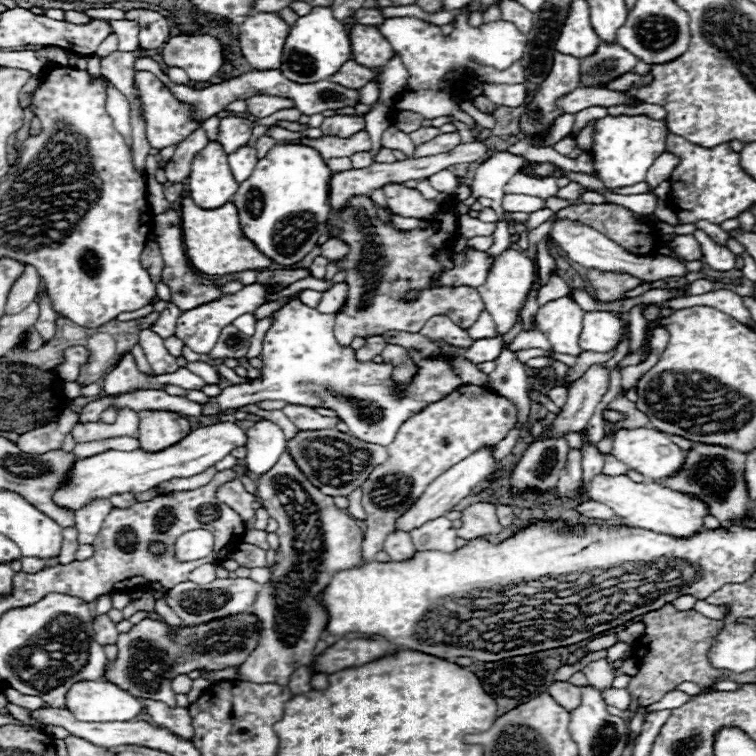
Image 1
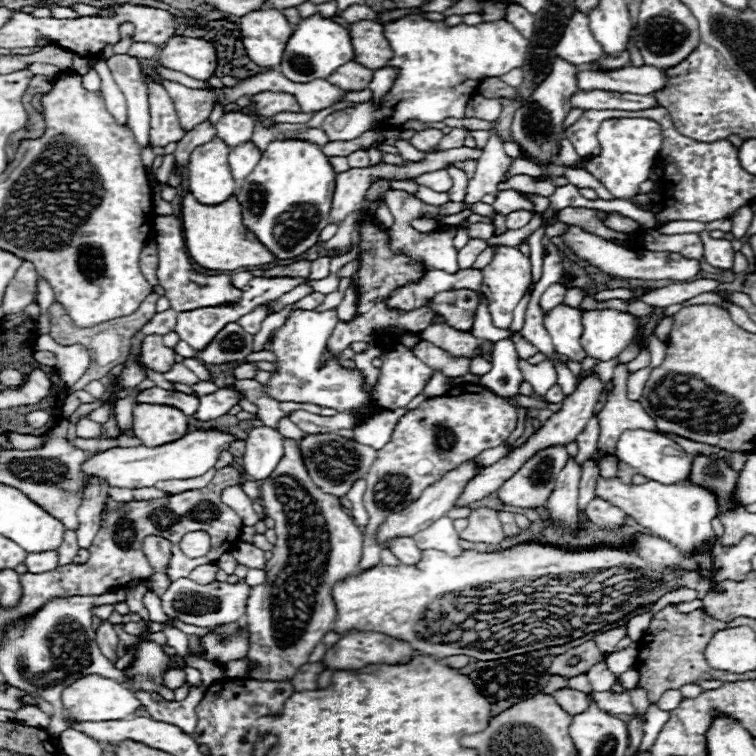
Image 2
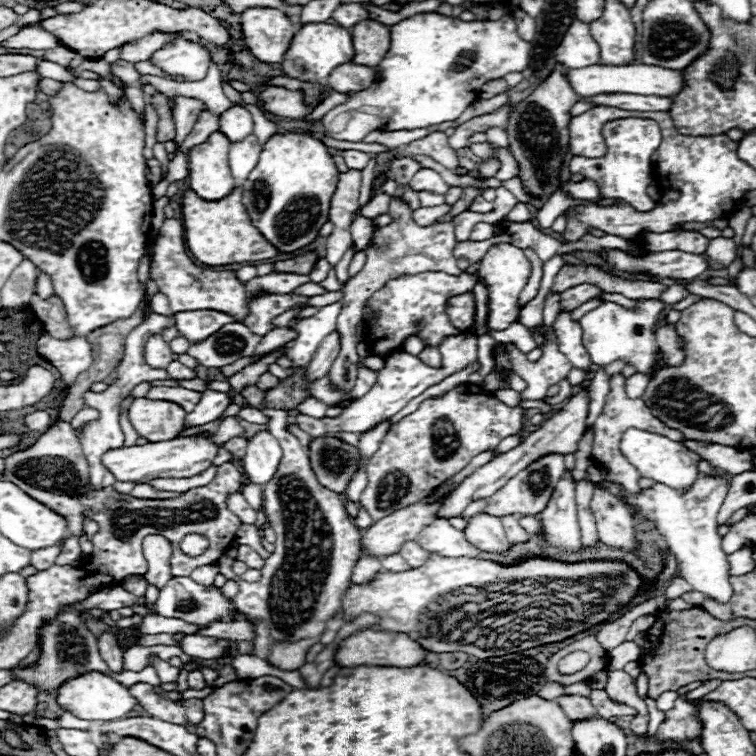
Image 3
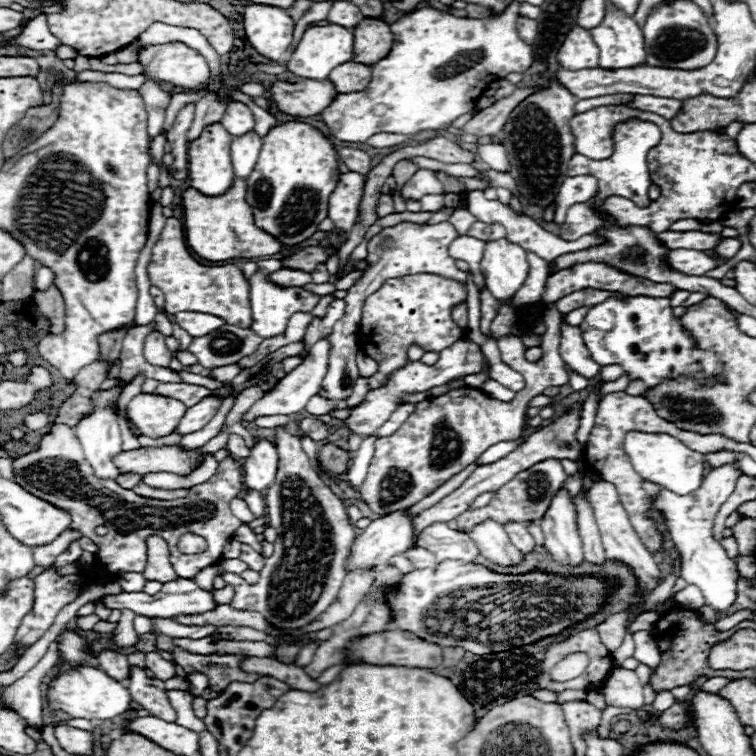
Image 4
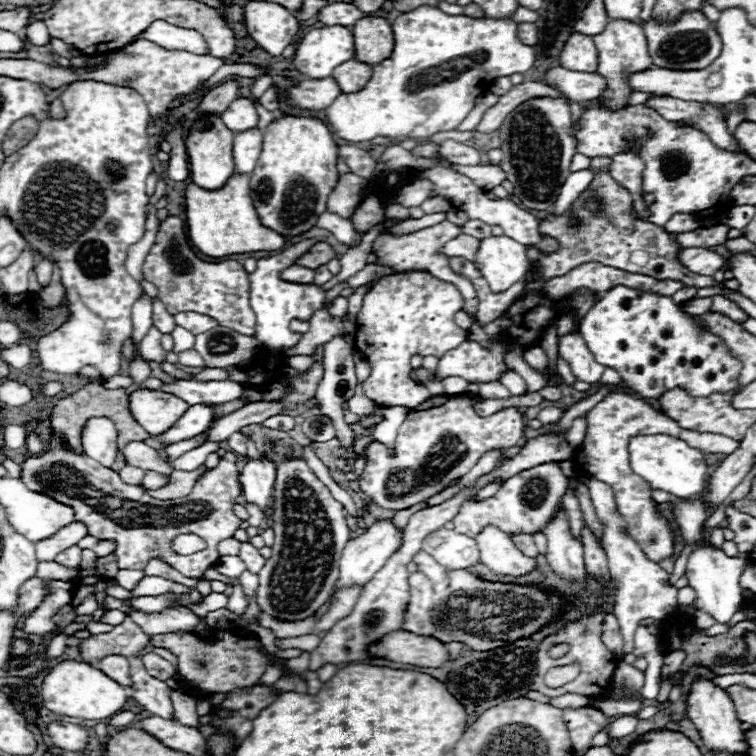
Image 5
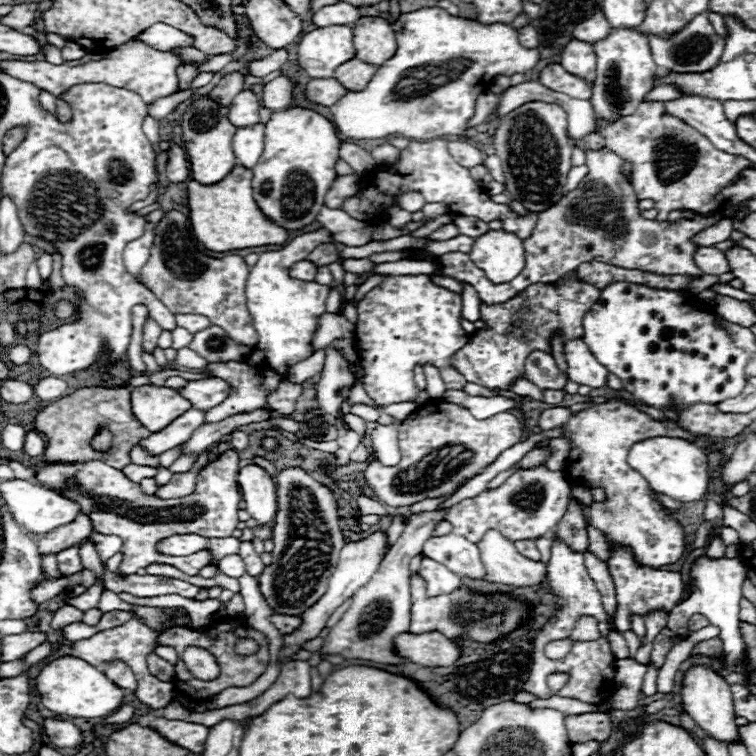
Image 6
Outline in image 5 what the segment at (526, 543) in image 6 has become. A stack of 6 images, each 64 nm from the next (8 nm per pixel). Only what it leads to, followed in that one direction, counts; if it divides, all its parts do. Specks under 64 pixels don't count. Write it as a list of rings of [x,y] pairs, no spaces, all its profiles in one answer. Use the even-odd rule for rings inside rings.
[[[516,534],[516,536],[512,536],[512,542],[514,542],[516,548],[520,548],[520,552],[524,552],[526,556],[532,556],[532,558],[538,556],[538,550],[536,550],[536,546],[534,546],[532,536],[528,536],[528,534]]]

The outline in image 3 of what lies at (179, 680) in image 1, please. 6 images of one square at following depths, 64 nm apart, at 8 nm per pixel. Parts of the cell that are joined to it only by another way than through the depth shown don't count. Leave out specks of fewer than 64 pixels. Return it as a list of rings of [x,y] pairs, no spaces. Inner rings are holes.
[[[152,654],[152,656],[148,658],[148,662],[150,662],[150,666],[154,666],[154,670],[158,672],[162,684],[166,684],[166,682],[176,682],[176,680],[178,680],[180,670],[174,668],[174,666],[170,666],[166,660],[160,660],[156,654]]]

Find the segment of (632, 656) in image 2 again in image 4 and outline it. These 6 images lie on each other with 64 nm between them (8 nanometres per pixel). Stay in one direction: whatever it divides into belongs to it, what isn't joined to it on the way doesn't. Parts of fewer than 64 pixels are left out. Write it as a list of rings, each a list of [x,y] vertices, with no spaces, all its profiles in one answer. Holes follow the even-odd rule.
[[[636,612],[630,620],[626,620],[626,636],[624,636],[624,642],[622,642],[622,646],[620,646],[616,652],[612,652],[612,662],[614,662],[614,668],[620,668],[620,666],[622,666],[622,662],[634,654],[634,640],[632,640],[630,624],[632,624],[632,620],[634,620],[636,616],[640,616],[640,612]]]

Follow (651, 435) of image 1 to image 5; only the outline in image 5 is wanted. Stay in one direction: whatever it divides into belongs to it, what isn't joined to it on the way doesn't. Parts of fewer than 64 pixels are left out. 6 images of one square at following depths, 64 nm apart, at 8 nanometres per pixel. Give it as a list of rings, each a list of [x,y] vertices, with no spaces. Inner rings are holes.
[[[666,434],[656,436],[634,436],[628,444],[630,466],[640,474],[652,488],[664,490],[676,498],[692,498],[702,494],[706,488],[706,460],[698,448],[690,448],[684,440]]]

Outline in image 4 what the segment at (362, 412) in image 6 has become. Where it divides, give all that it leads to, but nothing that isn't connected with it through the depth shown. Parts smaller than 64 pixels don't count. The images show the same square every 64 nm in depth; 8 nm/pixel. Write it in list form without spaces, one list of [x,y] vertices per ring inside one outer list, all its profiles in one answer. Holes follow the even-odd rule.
[[[358,378],[356,380],[356,386],[354,386],[354,392],[352,392],[352,398],[346,400],[348,402],[348,408],[358,406],[358,402],[364,402],[366,394],[368,394],[368,380],[366,378]]]

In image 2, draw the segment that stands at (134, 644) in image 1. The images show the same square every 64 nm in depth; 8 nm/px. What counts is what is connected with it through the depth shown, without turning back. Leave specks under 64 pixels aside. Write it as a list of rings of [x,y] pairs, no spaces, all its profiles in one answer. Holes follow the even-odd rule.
[[[246,624],[218,626],[214,634],[202,638],[208,650],[206,660],[214,664],[226,664],[230,660],[244,658],[248,652],[248,628]],[[146,642],[146,644],[138,644],[138,658],[134,666],[128,668],[126,672],[136,676],[134,690],[144,688],[148,692],[158,692],[164,700],[174,700],[174,690],[166,688],[162,682],[164,666],[170,666],[168,656],[164,656],[158,644]]]

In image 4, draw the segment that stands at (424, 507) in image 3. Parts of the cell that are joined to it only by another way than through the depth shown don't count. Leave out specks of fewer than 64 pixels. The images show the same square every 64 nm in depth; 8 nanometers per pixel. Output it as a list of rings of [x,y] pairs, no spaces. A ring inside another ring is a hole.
[[[404,512],[388,514],[384,518],[372,520],[370,526],[356,536],[352,544],[352,554],[348,556],[346,570],[364,570],[384,566],[392,556],[404,554],[412,542],[412,522]]]

